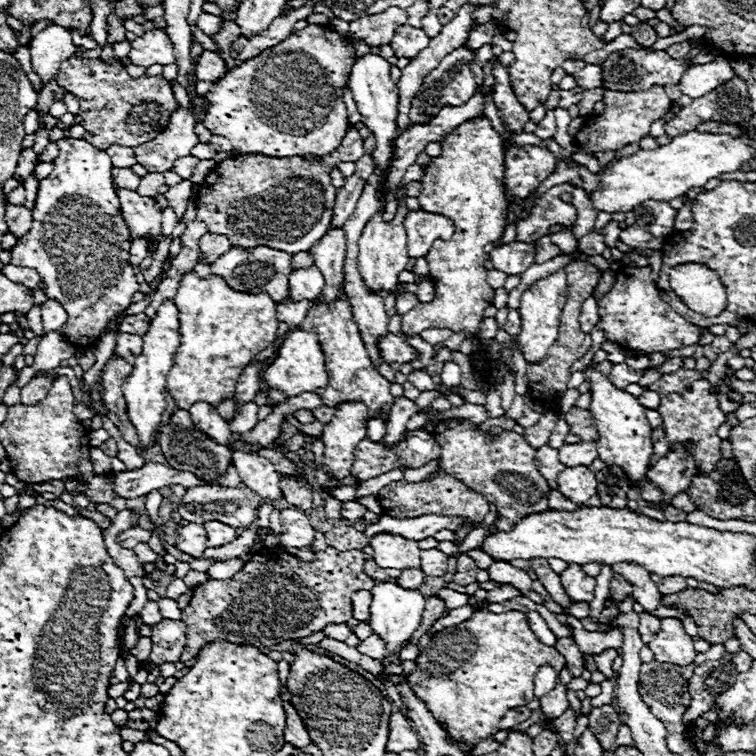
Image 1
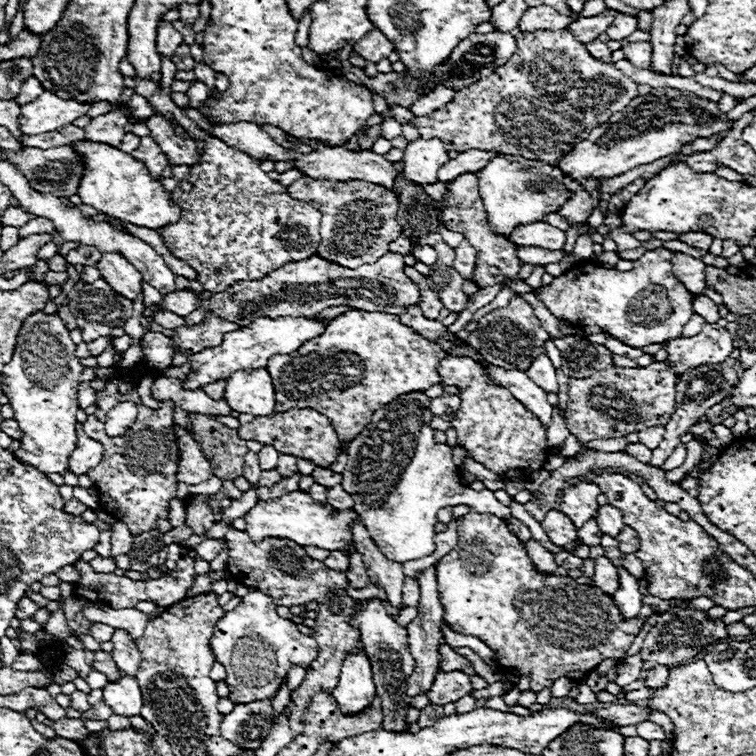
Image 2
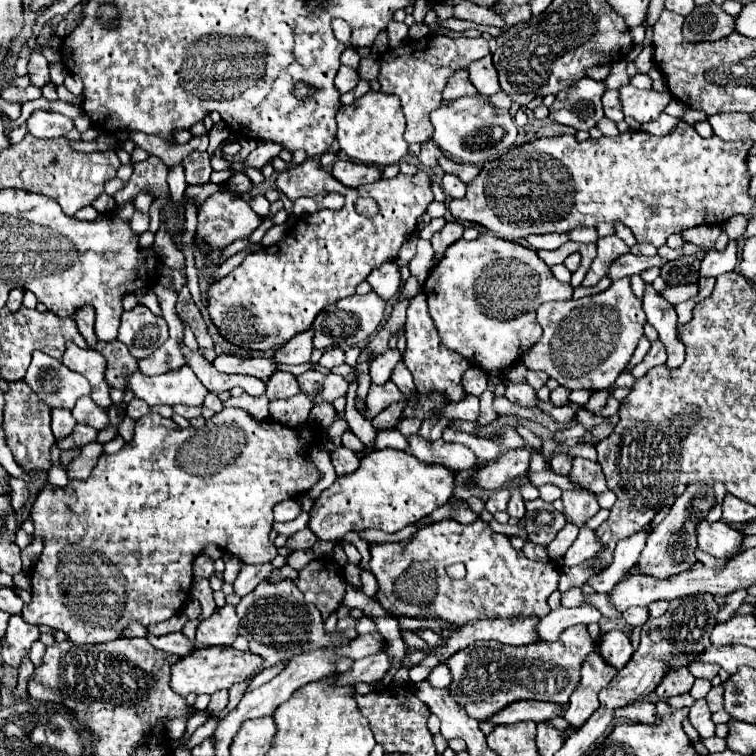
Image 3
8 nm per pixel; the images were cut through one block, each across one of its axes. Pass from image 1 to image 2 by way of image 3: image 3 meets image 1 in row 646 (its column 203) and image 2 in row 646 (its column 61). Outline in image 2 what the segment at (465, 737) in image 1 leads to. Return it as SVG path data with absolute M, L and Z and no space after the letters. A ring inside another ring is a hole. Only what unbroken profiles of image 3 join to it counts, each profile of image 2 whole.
M470 510L468 514L464 514L462 518L458 518L456 524L458 524L458 544L436 566L438 592L440 592L440 600L444 604L444 622L450 626L450 630L454 630L458 634L472 634L472 636L480 638L488 648L492 648L498 654L498 660L500 660L502 668L516 668L520 674L532 674L532 680L530 680L530 690L532 692L540 692L540 690L552 686L552 682L556 678L560 678L560 676L566 676L570 680L580 680L582 676L586 676L586 672L590 672L592 668L596 668L602 660L606 660L606 658L620 660L628 652L628 648L634 642L634 634L638 634L640 628L642 628L642 622L638 618L636 620L622 620L618 608L614 606L612 596L604 596L604 592L600 592L600 588L578 584L574 578L568 578L568 576L562 578L562 576L544 576L544 574L538 574L534 570L532 562L528 560L524 544L520 544L520 540L508 530L508 524L502 518L494 516L494 514L478 514L478 512Z

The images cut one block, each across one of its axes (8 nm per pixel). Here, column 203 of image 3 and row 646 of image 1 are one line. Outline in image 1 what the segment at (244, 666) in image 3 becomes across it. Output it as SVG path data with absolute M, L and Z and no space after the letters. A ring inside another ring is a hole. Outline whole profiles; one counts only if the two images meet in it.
M666 618L660 626L660 632L654 636L654 640L648 646L658 662L668 662L678 666L692 664L698 654L694 650L692 638L684 632L680 620L676 618Z

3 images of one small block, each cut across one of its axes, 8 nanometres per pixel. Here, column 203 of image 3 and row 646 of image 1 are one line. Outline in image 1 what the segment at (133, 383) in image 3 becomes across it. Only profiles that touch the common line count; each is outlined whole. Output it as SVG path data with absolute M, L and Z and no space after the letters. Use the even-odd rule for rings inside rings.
M378 582L370 592L372 592L370 628L376 636L380 636L384 640L386 652L392 654L392 652L400 650L402 644L408 642L412 638L412 634L416 632L426 600L418 594L418 590L404 590L396 582Z

